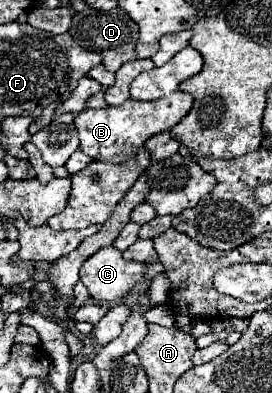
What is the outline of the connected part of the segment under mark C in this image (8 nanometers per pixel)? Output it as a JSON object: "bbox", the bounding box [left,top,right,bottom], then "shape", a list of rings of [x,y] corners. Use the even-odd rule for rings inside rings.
{"bbox":[79,246,143,302],"shape":[[[115,246],[93,254],[79,272],[81,282],[97,302],[117,302],[143,278],[143,264],[123,260]]]}

